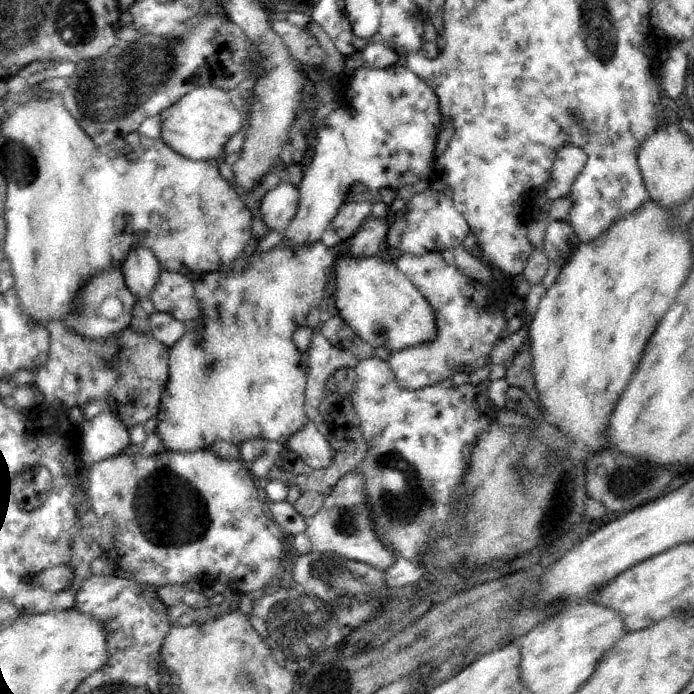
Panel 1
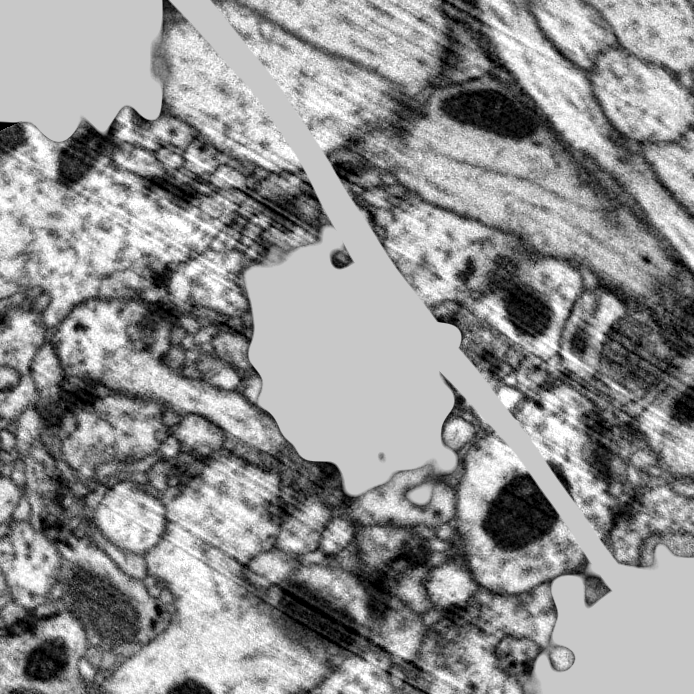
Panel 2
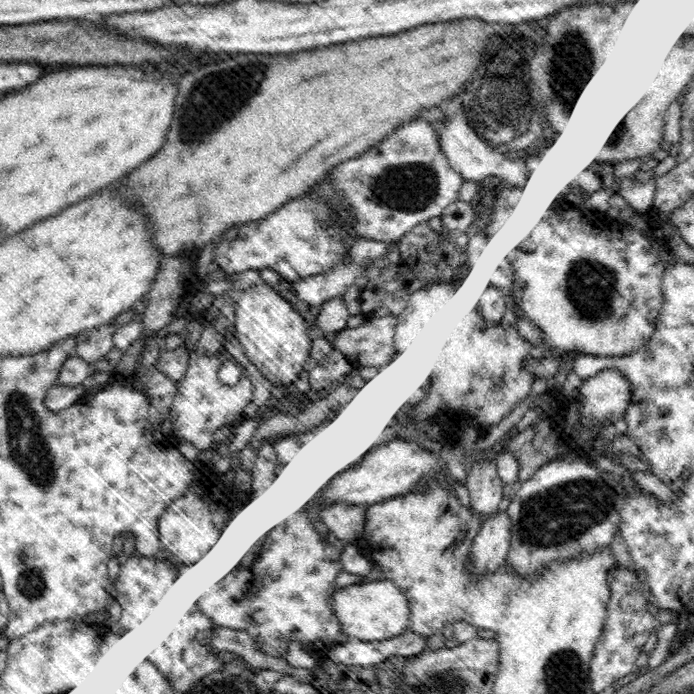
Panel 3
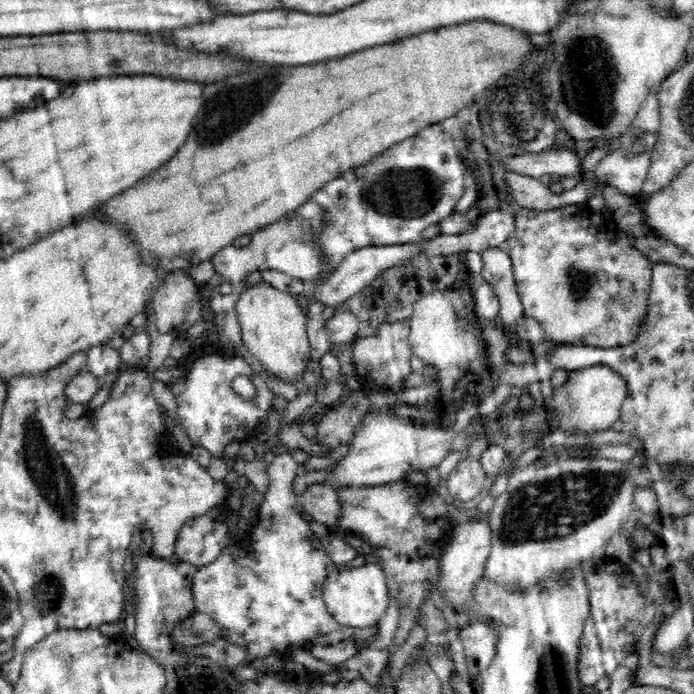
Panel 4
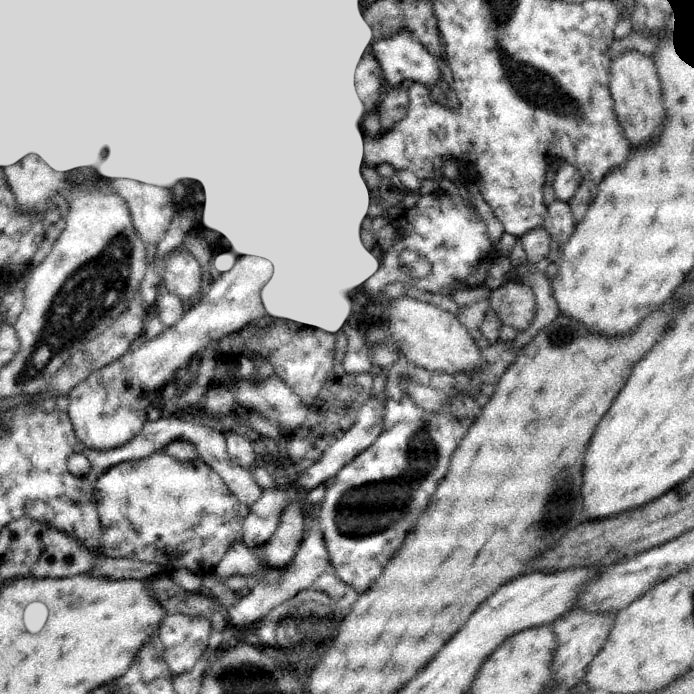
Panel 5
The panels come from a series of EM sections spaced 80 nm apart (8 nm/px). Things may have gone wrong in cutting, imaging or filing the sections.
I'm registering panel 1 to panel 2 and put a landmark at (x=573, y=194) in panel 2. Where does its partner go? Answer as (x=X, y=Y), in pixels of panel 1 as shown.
(x=466, y=577)

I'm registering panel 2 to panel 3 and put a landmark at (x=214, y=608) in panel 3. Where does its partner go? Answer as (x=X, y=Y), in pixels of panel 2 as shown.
(x=43, y=382)

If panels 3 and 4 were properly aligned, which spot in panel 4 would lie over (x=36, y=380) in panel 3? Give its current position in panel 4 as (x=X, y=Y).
(x=48, y=390)

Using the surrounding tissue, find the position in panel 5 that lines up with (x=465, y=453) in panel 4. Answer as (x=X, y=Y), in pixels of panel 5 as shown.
(x=194, y=306)

